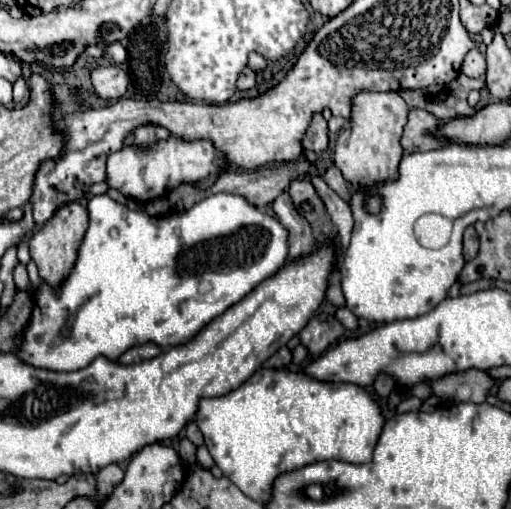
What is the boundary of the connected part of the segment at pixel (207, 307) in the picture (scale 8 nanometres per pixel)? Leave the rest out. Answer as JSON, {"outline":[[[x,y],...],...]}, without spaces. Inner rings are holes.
{"outline":[[[234,193],[210,195],[196,203],[190,211],[168,217],[150,217],[142,211],[130,211],[126,205],[116,203],[108,195],[93,196],[87,202],[87,210],[89,226],[78,249],[78,267],[74,267],[70,277],[62,283],[62,293],[56,293],[52,287],[42,283],[42,291],[36,295],[36,305],[24,331],[24,341],[18,349],[20,359],[26,359],[26,363],[36,367],[76,371],[88,367],[94,357],[104,355],[108,359],[118,359],[130,347],[148,341],[160,347],[188,343],[214,317],[244,299],[264,279],[276,275],[288,259],[286,227],[282,227],[276,217],[262,213],[250,201]],[[77,311],[78,321],[74,323],[74,331],[66,333],[68,319],[70,315],[76,316]]]}

